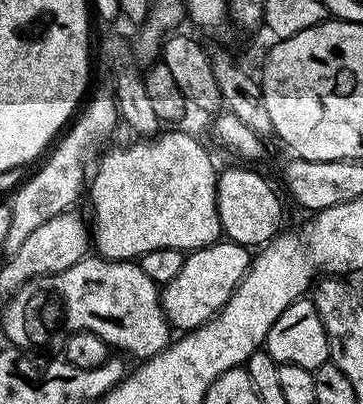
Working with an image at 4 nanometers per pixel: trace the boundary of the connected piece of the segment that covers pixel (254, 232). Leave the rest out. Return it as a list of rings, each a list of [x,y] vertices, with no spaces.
[[[256,169],[244,170],[248,171],[219,172],[216,180],[216,208],[225,240],[241,243],[249,249],[259,249],[264,244],[272,242],[281,230],[280,199]]]

